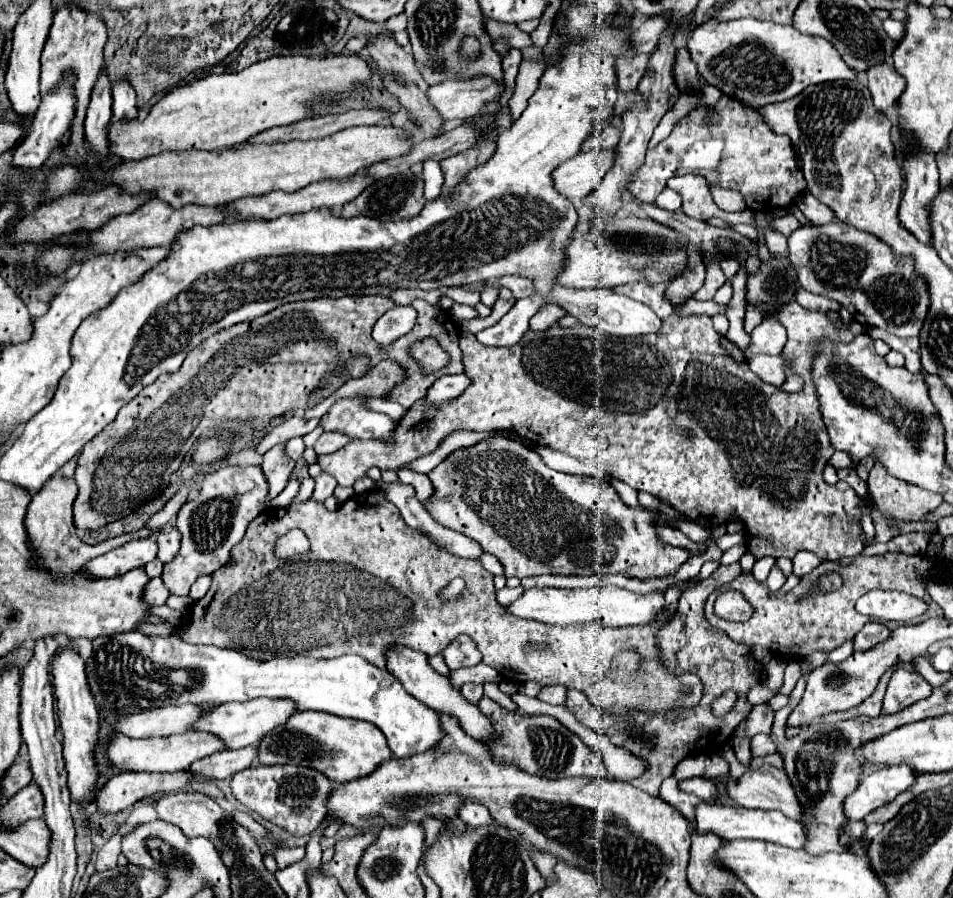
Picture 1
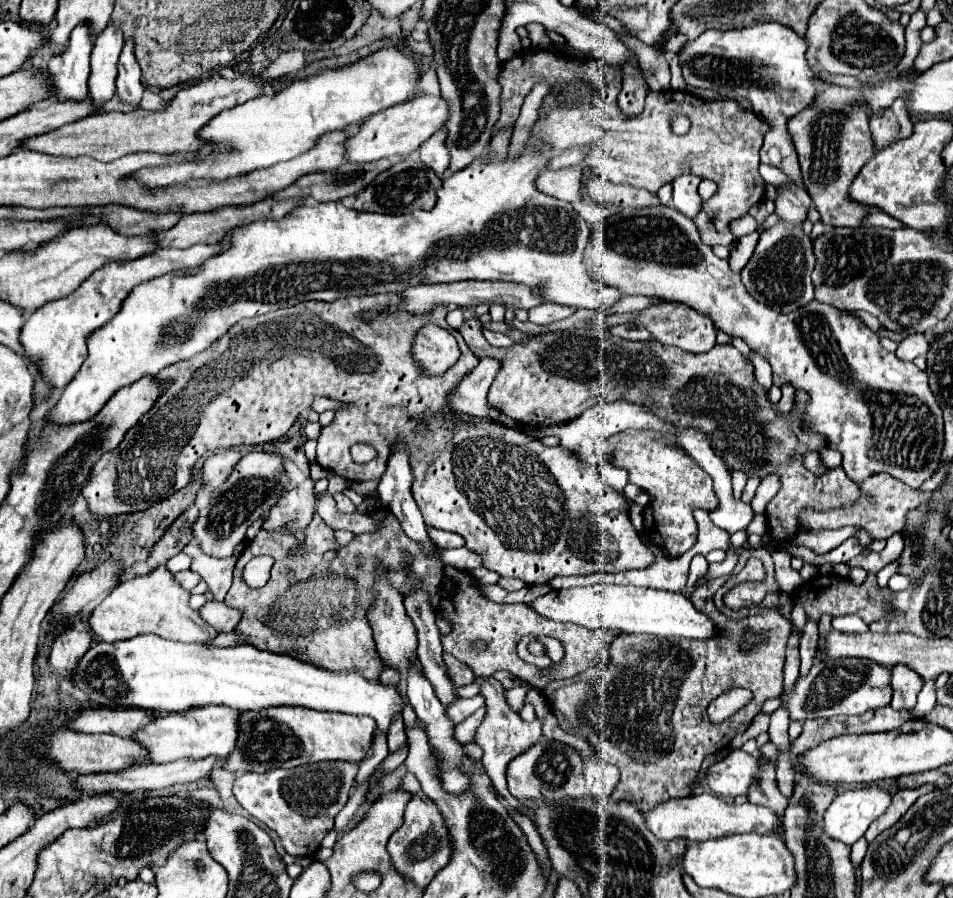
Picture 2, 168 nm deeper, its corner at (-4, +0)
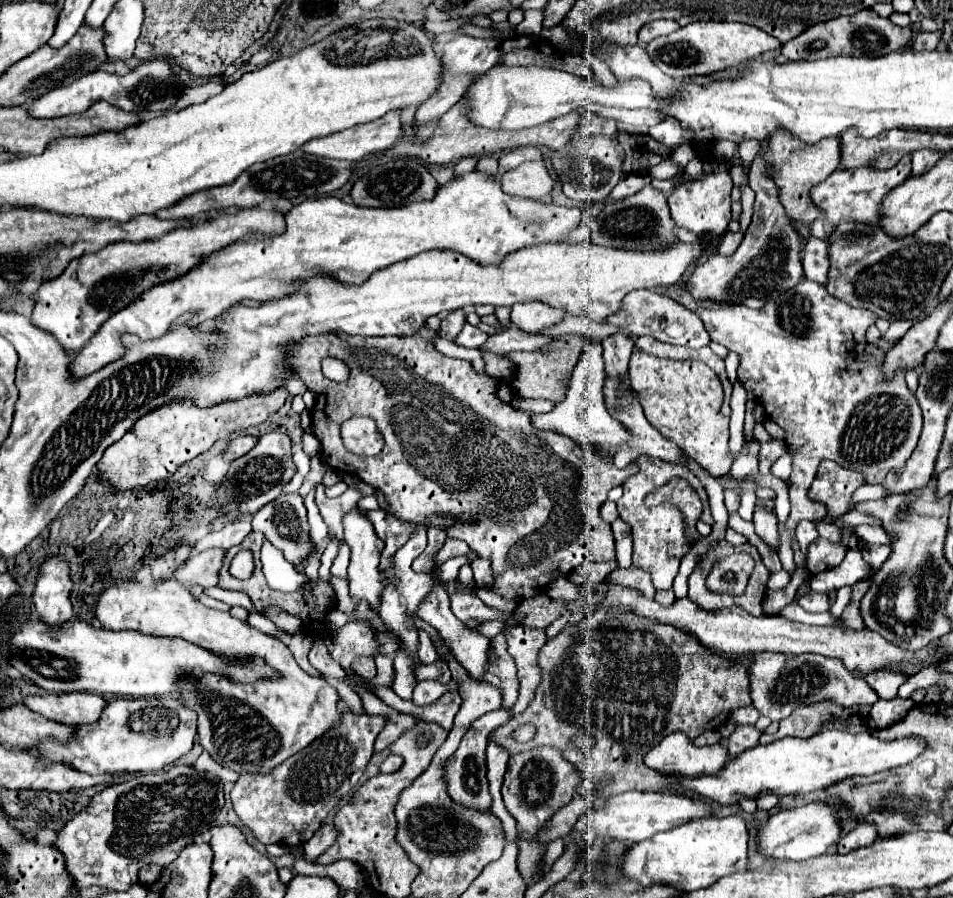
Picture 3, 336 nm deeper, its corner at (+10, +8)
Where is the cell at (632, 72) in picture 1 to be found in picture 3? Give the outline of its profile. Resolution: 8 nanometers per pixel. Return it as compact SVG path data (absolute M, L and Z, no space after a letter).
M490 155L480 157L476 169L482 171L482 173L488 173L488 175L498 175L498 173L500 173L500 169L498 169L498 159L496 159L496 157L490 157Z

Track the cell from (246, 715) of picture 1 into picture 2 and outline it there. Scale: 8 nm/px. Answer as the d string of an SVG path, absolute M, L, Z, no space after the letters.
M210 705L204 709L188 709L184 713L170 713L164 717L154 717L144 729L138 729L132 739L148 751L146 759L154 765L170 763L176 759L224 759L236 745L238 715L240 711L226 705Z

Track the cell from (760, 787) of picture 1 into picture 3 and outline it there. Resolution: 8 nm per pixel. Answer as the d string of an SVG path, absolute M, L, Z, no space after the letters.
M672 733L662 739L652 751L646 753L644 761L648 767L686 777L718 775L728 763L728 749L722 743L696 747L684 733Z

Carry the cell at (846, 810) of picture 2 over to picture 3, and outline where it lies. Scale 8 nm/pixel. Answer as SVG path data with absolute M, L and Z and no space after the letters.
M812 801L808 805L796 809L784 809L772 815L768 823L760 827L758 847L768 857L802 861L816 855L824 855L840 839L840 835L842 835L842 827L838 819L838 807L828 805L824 801Z

